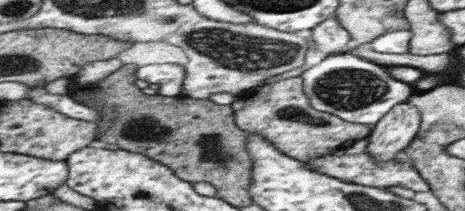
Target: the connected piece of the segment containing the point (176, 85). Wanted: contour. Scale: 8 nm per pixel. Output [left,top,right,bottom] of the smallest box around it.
[137,64,185,97]

